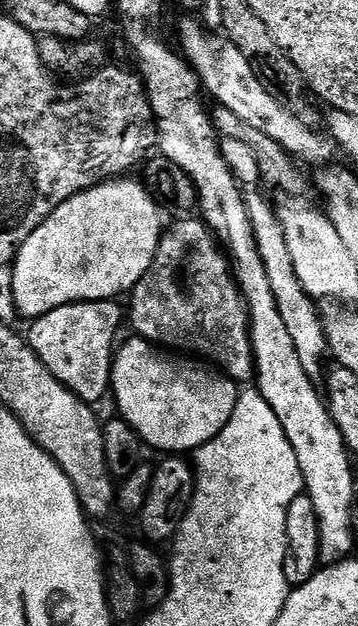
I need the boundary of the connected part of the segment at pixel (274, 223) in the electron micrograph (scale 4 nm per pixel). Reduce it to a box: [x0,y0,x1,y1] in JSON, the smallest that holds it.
[246,192,328,380]

